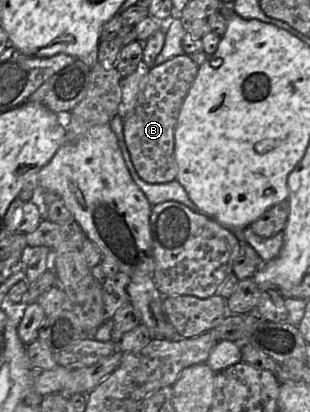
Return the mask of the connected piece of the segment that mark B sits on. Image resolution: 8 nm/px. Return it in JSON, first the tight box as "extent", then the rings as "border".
{"extent":[124,54,199,184],"border":[[[188,54],[178,55],[150,68],[140,83],[133,111],[124,119],[124,139],[138,175],[147,183],[160,184],[176,179],[174,135],[177,119],[199,70]]]}

